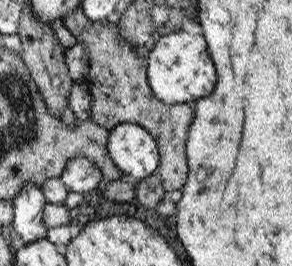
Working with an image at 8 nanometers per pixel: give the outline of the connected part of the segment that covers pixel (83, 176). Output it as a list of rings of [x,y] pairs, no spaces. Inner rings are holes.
[[[86,157],[71,159],[60,179],[69,191],[84,195],[105,183],[102,169]]]

